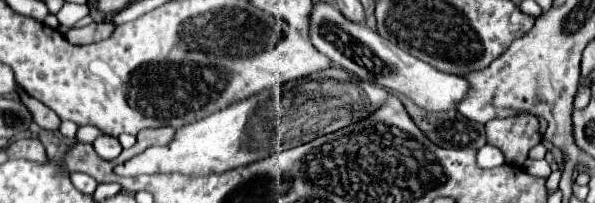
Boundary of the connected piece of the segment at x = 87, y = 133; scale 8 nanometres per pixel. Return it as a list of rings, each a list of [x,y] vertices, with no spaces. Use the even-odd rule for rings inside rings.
[[[83,126],[83,128],[79,128],[79,132],[77,132],[77,140],[79,142],[95,142],[95,138],[97,136],[101,136],[103,132],[101,130],[97,130],[95,126]]]

